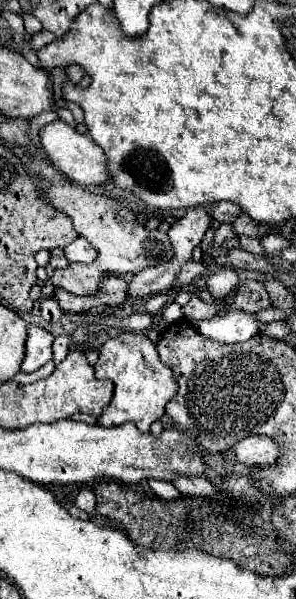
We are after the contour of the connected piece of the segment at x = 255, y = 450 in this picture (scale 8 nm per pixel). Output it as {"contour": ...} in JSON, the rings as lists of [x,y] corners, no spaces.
{"contour":[[[264,435],[244,437],[232,447],[232,451],[238,457],[238,461],[248,467],[264,467],[274,463],[274,459],[278,457],[278,445],[274,443],[274,439],[266,439]]]}

